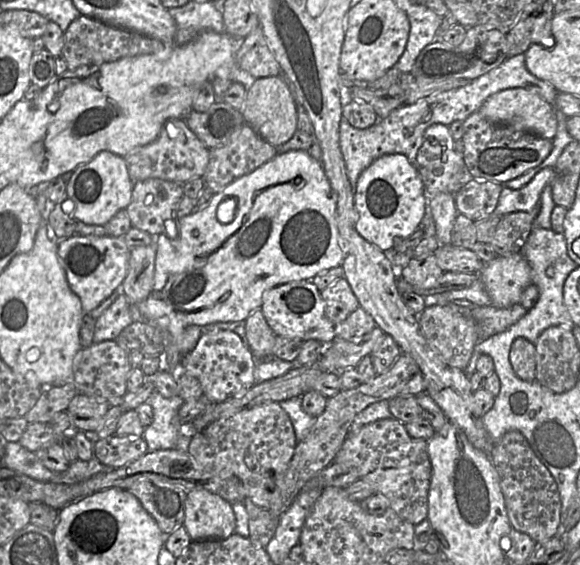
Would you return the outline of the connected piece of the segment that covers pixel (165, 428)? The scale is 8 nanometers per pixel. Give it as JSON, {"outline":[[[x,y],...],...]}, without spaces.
{"outline":[[[154,390],[147,401],[154,413],[152,423],[143,433],[148,451],[177,448],[181,426],[178,411],[184,400],[179,396],[166,398]]]}

